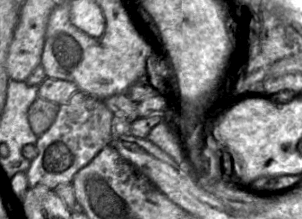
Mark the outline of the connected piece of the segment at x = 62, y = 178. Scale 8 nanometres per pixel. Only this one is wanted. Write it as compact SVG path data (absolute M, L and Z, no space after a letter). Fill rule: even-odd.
M77 91L65 104L60 105L54 123L37 139L38 154L26 172L29 188L46 187L54 190L60 184L70 184L80 169L111 144L114 114L103 100Z

